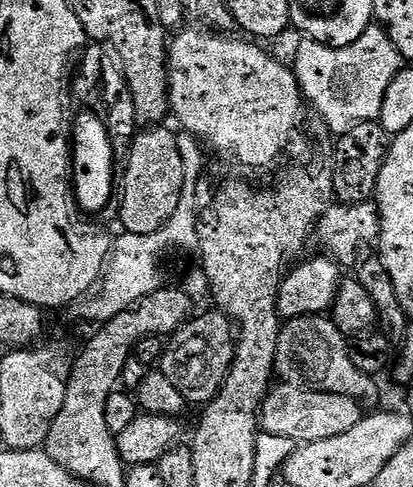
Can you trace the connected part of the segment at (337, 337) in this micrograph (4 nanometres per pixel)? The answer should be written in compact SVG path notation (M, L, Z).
M329 316L290 318L282 325L276 373L280 377L282 374L285 380L300 380L306 387L321 390L324 394L351 396L362 404L377 398L377 386L373 383L376 381L355 366L349 355L349 338L339 332Z

